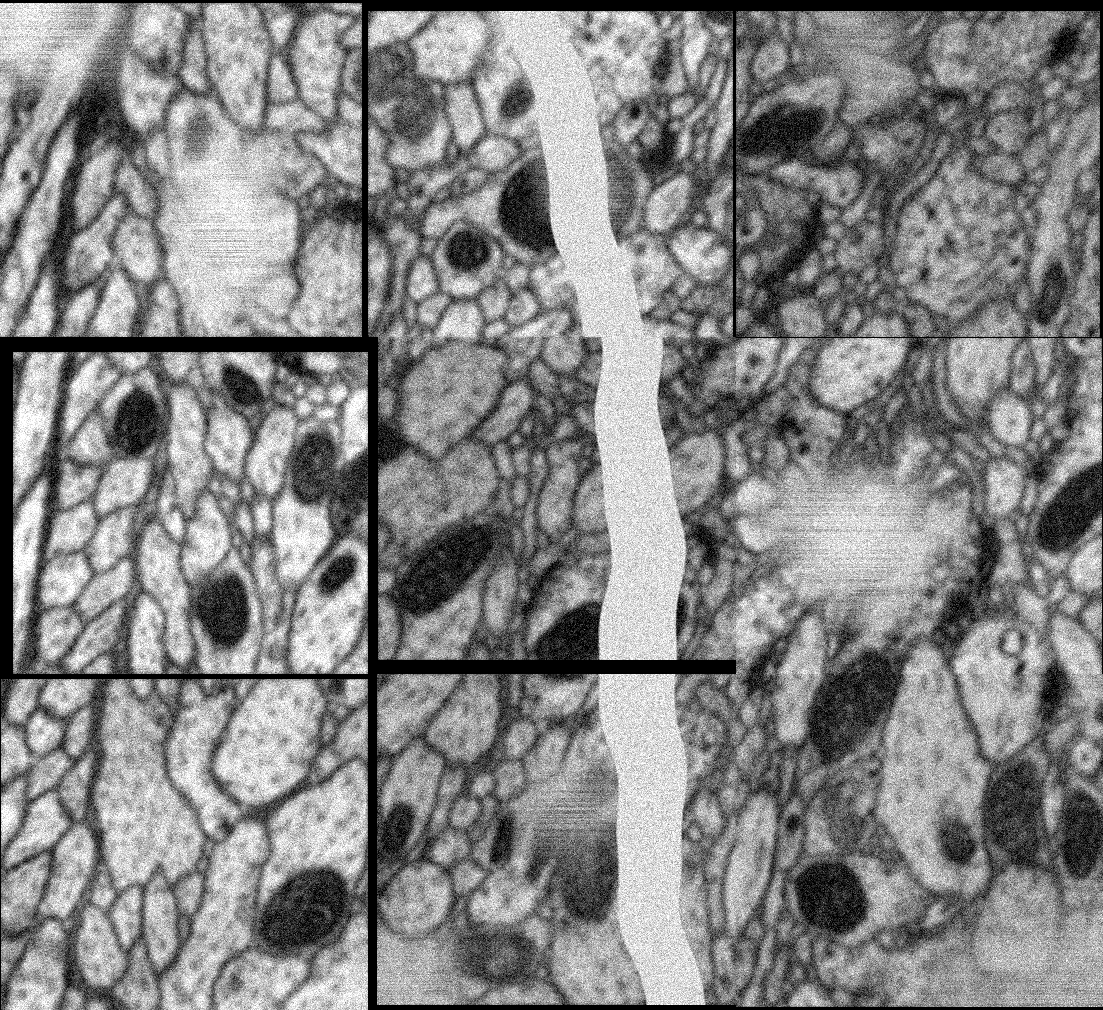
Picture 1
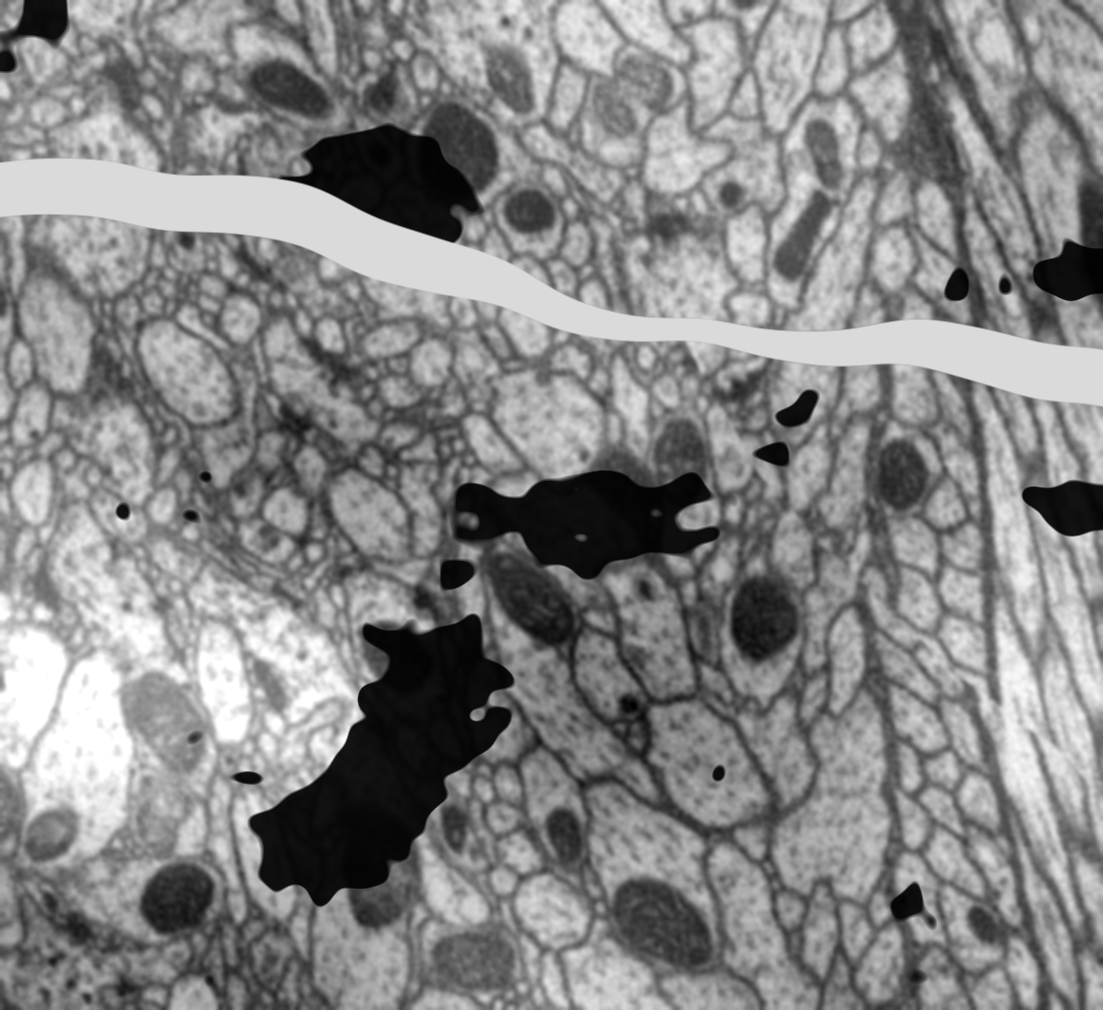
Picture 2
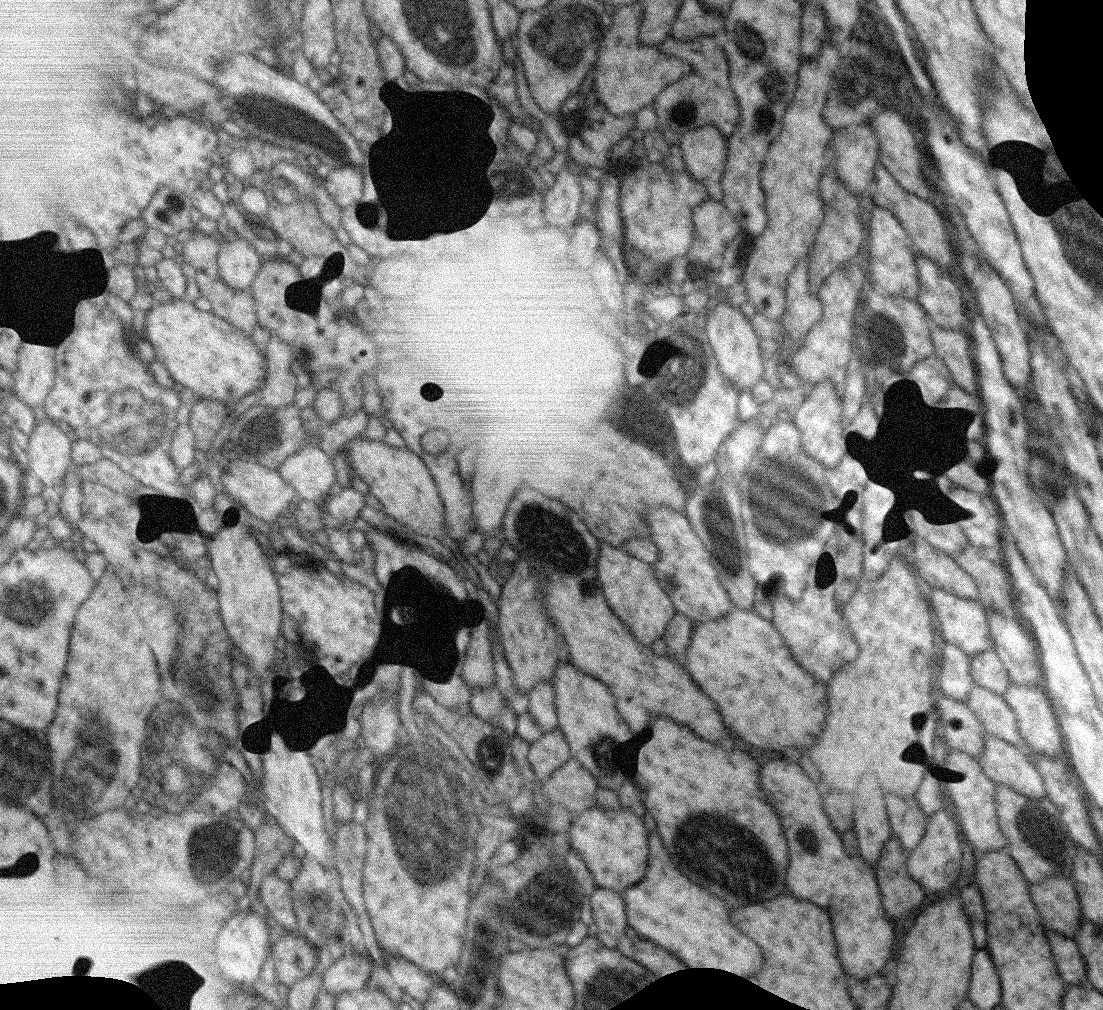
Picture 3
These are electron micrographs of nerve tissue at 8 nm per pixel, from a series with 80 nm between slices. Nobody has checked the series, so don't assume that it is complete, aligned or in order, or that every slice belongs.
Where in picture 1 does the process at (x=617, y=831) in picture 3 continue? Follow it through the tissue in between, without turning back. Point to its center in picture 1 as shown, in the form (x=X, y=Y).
(x=420, y=898)

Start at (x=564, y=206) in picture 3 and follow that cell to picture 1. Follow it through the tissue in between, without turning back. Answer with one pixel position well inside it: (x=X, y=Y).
(x=421, y=282)

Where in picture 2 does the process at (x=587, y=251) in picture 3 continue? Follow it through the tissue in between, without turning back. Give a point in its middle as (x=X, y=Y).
(x=593, y=295)

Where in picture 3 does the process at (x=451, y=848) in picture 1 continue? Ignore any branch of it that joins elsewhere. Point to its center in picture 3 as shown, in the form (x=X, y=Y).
(x=571, y=785)

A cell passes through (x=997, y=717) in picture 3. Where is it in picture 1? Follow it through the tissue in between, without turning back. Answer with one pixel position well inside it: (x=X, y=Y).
(x=44, y=777)

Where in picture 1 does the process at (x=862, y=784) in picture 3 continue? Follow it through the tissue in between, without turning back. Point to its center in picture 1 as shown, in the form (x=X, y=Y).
(x=160, y=915)

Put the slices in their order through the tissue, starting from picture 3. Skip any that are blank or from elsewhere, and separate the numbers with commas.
3, 2, 1

